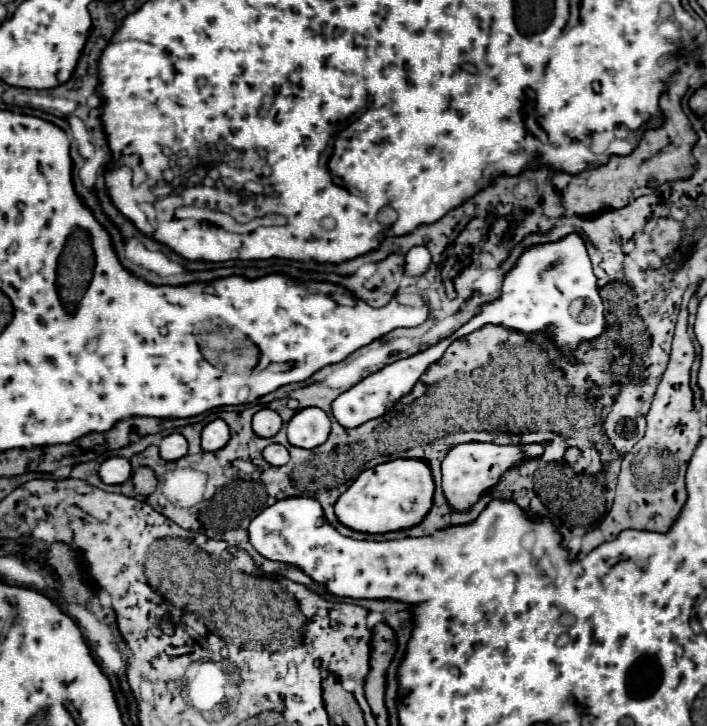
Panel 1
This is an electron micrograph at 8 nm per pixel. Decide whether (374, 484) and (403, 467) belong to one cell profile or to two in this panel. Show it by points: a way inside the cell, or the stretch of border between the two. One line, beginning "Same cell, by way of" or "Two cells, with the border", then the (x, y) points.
Same cell, by way of (387, 490)

